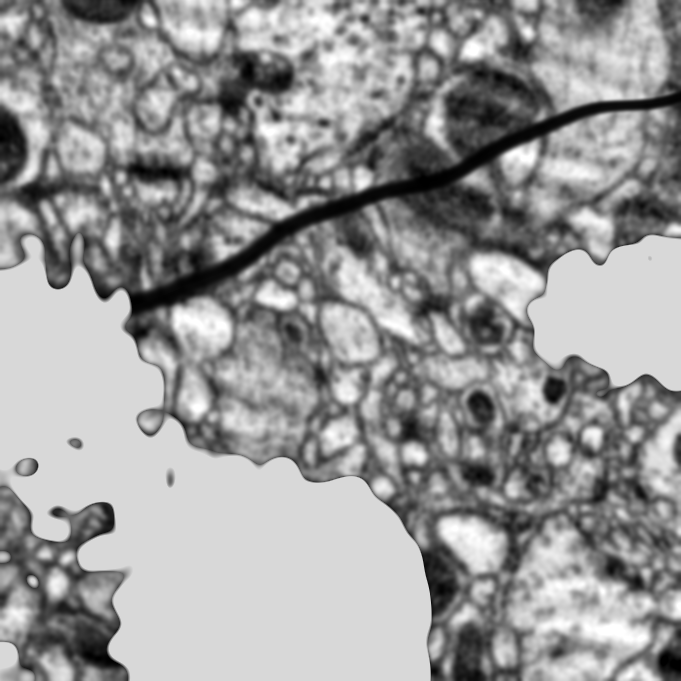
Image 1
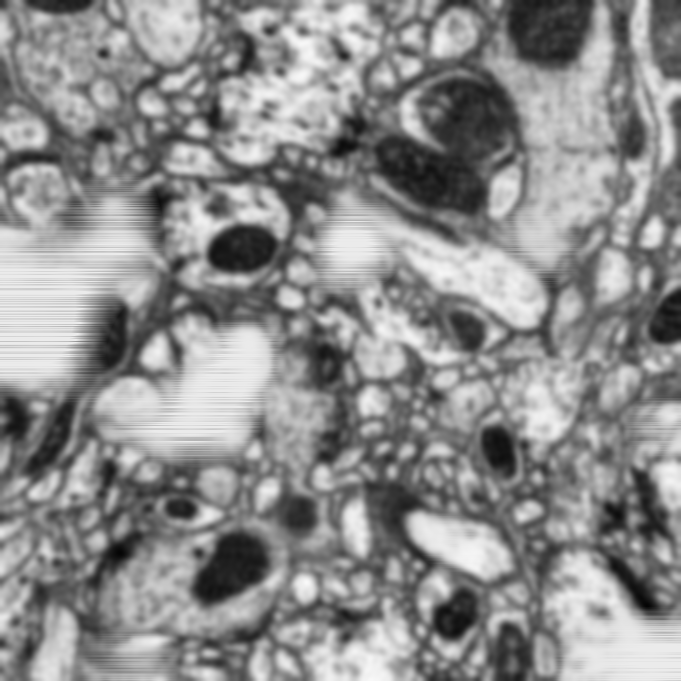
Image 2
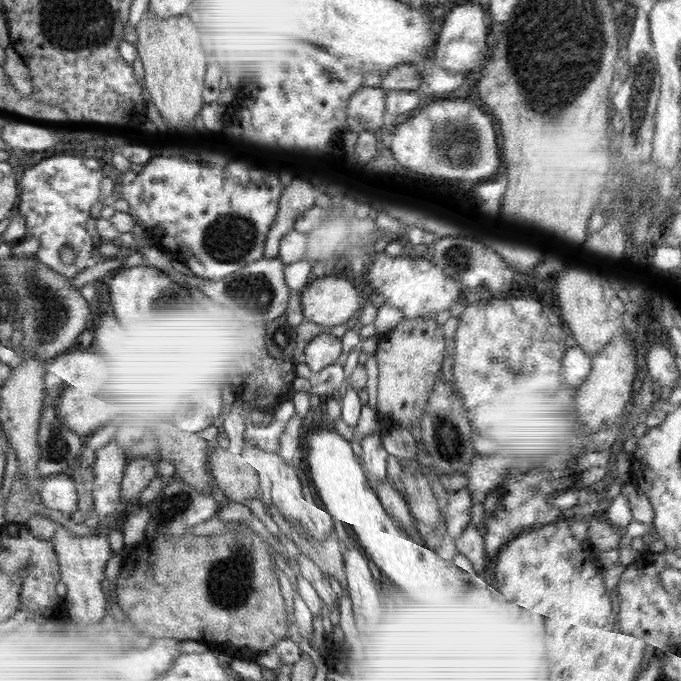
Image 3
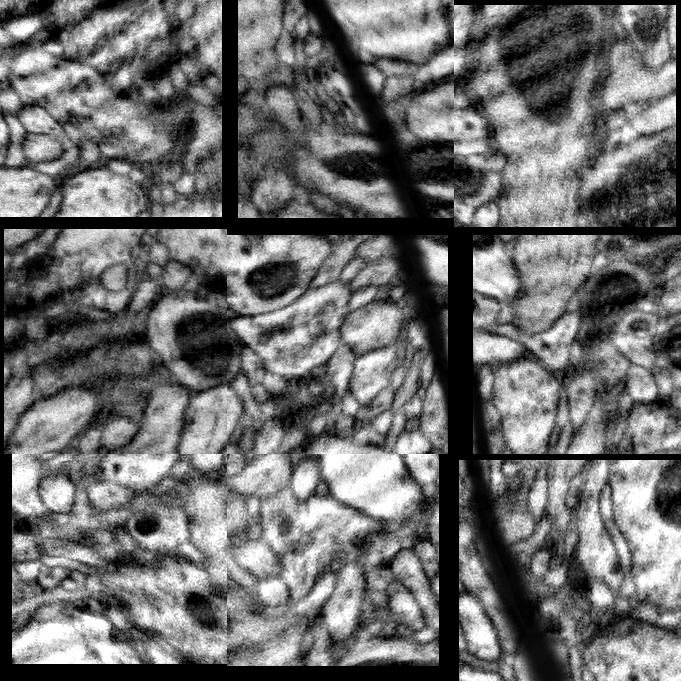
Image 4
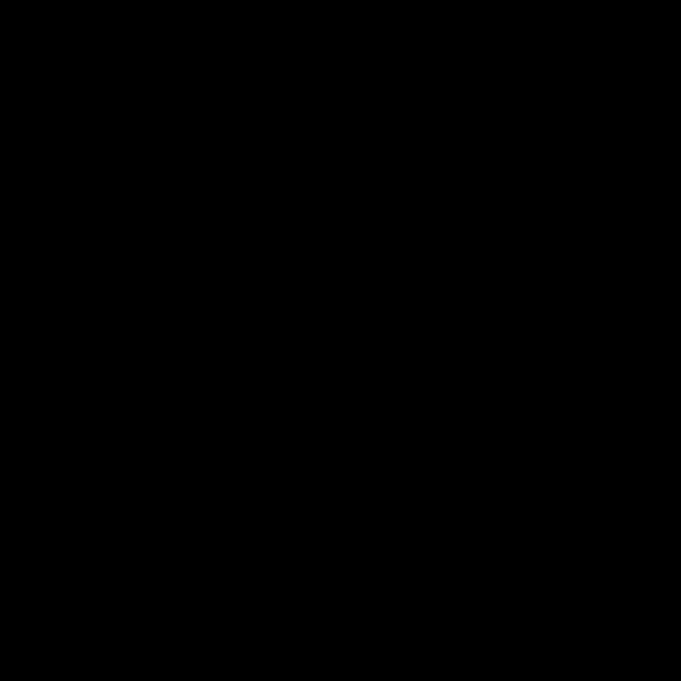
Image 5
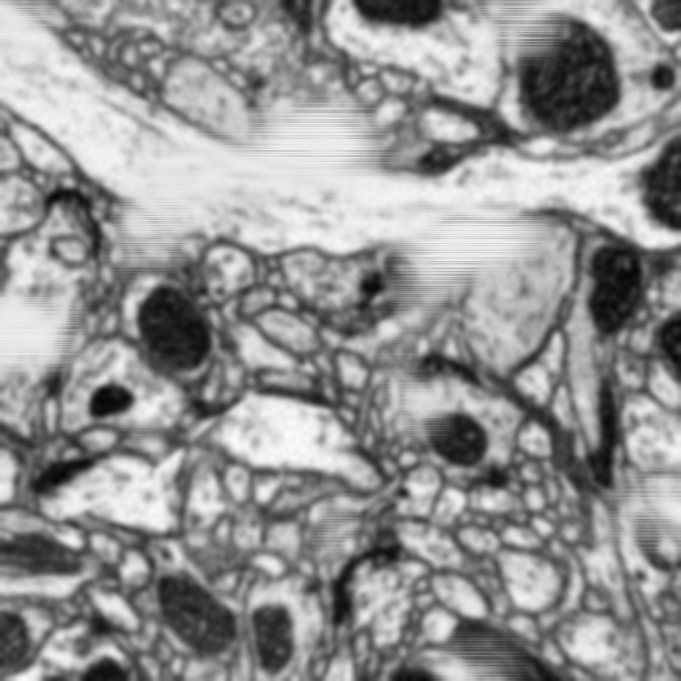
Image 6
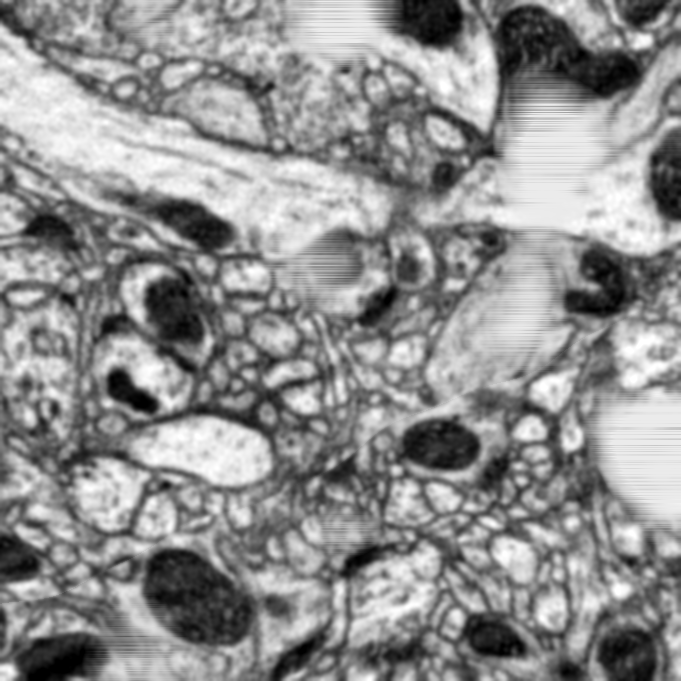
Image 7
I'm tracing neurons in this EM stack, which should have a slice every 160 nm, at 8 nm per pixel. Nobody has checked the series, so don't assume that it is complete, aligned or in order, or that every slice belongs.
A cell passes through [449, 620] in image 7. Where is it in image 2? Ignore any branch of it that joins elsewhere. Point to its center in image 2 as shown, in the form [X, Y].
[451, 603]

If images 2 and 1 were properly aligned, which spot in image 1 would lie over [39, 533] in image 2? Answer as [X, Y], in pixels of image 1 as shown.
[6, 515]

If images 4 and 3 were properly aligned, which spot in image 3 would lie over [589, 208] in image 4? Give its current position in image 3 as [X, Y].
[589, 213]

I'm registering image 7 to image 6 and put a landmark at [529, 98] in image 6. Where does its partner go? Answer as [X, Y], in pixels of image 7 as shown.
[512, 96]

